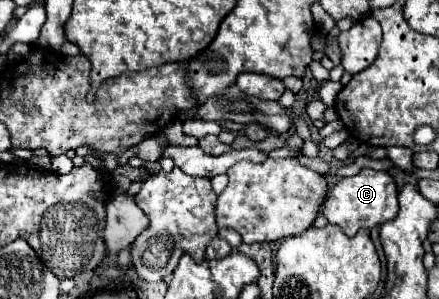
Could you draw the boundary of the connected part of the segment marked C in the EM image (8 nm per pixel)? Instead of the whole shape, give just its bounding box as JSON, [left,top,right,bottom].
[321,168,399,238]

